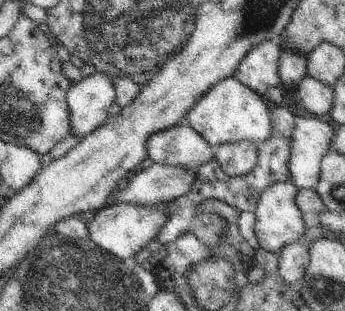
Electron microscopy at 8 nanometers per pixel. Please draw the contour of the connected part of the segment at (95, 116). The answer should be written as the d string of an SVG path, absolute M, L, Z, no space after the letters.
M95 72L76 82L66 94L70 110L71 134L86 136L96 131L110 115L117 95L112 76Z

